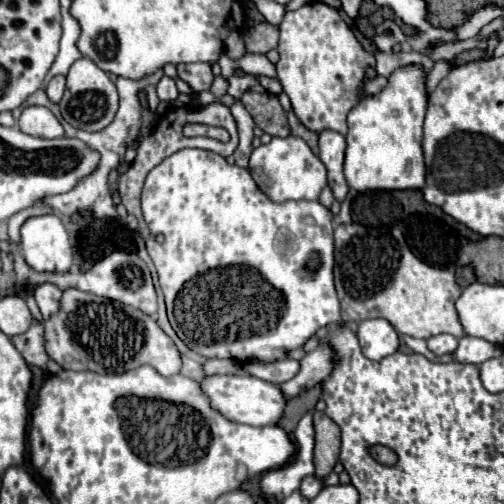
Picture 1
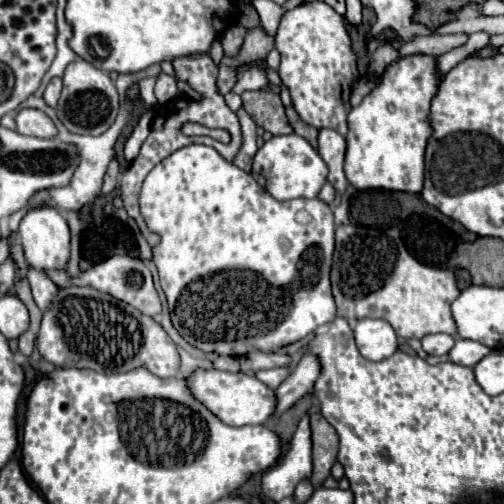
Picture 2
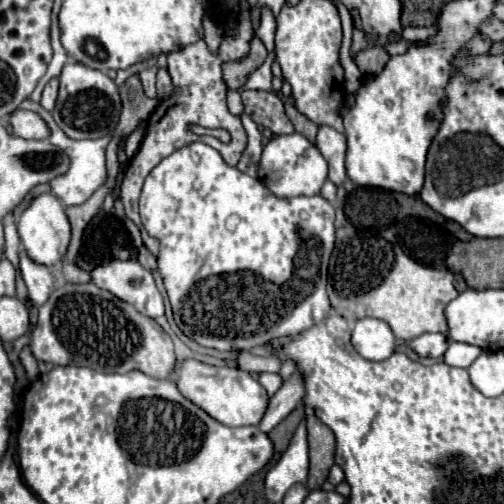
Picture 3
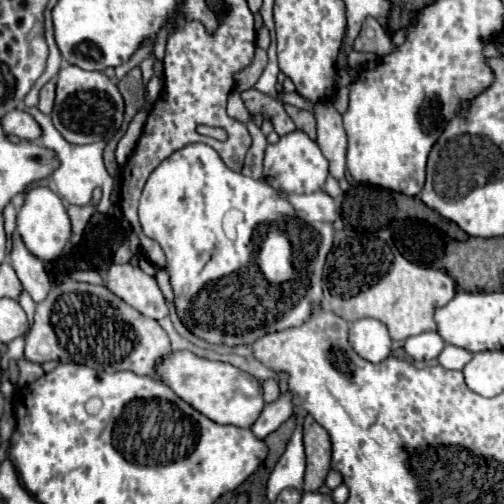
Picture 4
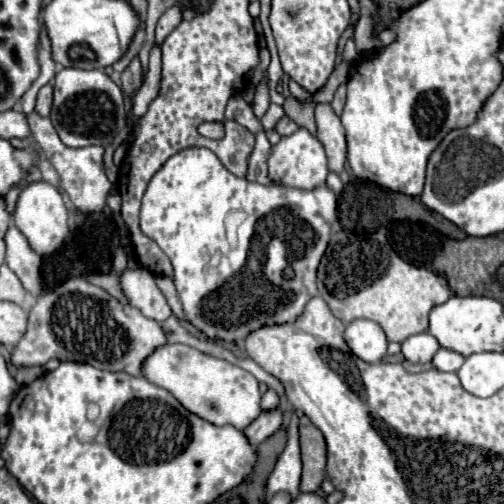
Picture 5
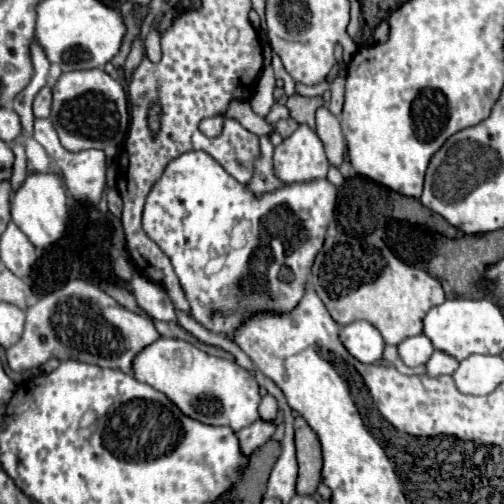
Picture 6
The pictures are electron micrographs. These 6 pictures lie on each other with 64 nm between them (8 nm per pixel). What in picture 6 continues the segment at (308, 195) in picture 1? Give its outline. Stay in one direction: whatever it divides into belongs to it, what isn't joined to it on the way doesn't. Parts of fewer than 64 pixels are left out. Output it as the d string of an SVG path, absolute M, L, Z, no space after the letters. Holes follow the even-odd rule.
M306 124L298 126L292 136L274 148L274 174L284 184L326 178L328 168L322 140Z

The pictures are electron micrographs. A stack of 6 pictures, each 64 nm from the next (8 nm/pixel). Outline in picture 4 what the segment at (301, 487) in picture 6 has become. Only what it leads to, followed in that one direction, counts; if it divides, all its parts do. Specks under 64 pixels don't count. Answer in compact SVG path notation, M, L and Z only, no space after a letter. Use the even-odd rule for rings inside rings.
M304 418L304 446L306 446L306 476L304 476L304 492L316 492L330 470L332 444L328 432L312 418Z

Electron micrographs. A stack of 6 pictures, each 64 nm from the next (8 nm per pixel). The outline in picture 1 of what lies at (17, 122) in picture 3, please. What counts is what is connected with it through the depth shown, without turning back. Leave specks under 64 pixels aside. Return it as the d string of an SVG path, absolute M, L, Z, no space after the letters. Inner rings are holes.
M28 106L24 108L18 126L22 132L36 138L62 138L64 128L60 120L44 106Z

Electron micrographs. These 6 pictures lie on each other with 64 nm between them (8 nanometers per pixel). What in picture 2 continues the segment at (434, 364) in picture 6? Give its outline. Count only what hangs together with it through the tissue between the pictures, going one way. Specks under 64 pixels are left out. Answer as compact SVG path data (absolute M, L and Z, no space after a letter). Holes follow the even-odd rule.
M456 338L456 344L450 350L448 358L454 364L476 366L484 356L488 356L488 352L492 352L492 348L488 348L484 344L476 344L476 340L460 340L460 338Z

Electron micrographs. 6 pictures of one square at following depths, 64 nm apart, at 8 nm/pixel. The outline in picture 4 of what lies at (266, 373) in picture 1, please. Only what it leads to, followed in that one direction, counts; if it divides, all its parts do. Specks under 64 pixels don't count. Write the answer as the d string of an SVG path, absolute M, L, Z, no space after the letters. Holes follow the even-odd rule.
M274 378L272 380L264 380L262 386L264 386L264 400L266 402L274 402L280 396L280 388L278 388L278 382Z

